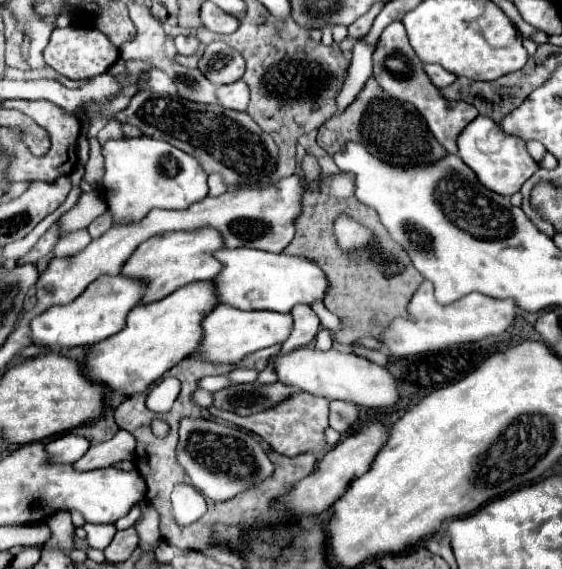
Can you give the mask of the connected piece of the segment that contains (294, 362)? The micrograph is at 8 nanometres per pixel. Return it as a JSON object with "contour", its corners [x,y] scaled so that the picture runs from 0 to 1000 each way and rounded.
{"contour":[[[527,612],[512,622],[495,619],[477,633],[477,643],[488,647],[495,668],[523,685],[548,689],[555,696],[573,696],[584,703],[612,703],[651,717],[698,717],[708,707],[708,682],[698,657],[665,636],[637,629],[633,622],[601,619],[601,615],[555,615]]]}

